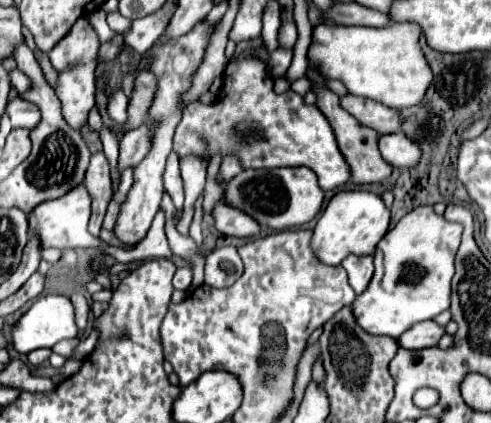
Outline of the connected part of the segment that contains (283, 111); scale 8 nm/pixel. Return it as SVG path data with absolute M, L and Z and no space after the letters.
M244 60L244 62L230 62L224 72L224 86L220 92L218 102L202 104L192 102L184 114L180 124L174 132L174 152L178 156L186 154L204 154L204 140L208 144L208 154L222 152L222 156L236 154L242 160L244 168L278 168L278 166L308 166L316 172L318 184L322 190L334 190L344 186L350 180L350 166L342 152L338 150L336 136L324 114L316 106L304 104L302 96L296 92L276 94L272 90L274 82L270 76L264 76L264 62L260 60Z

